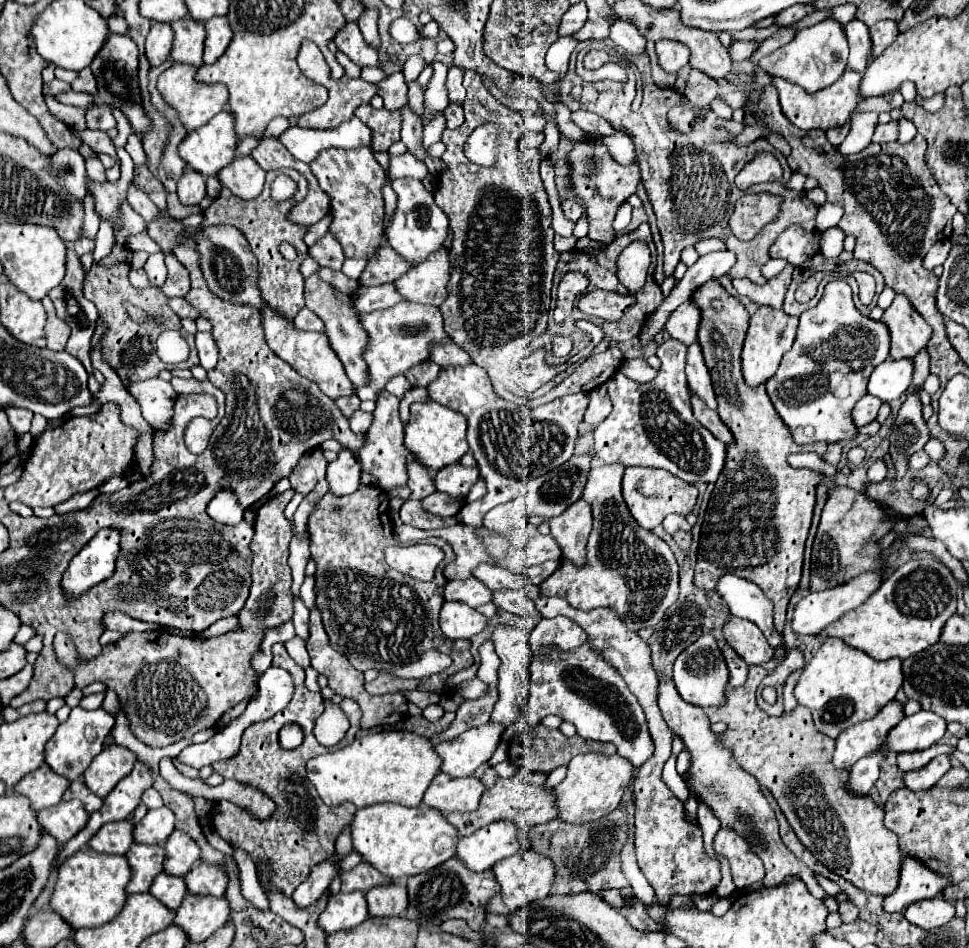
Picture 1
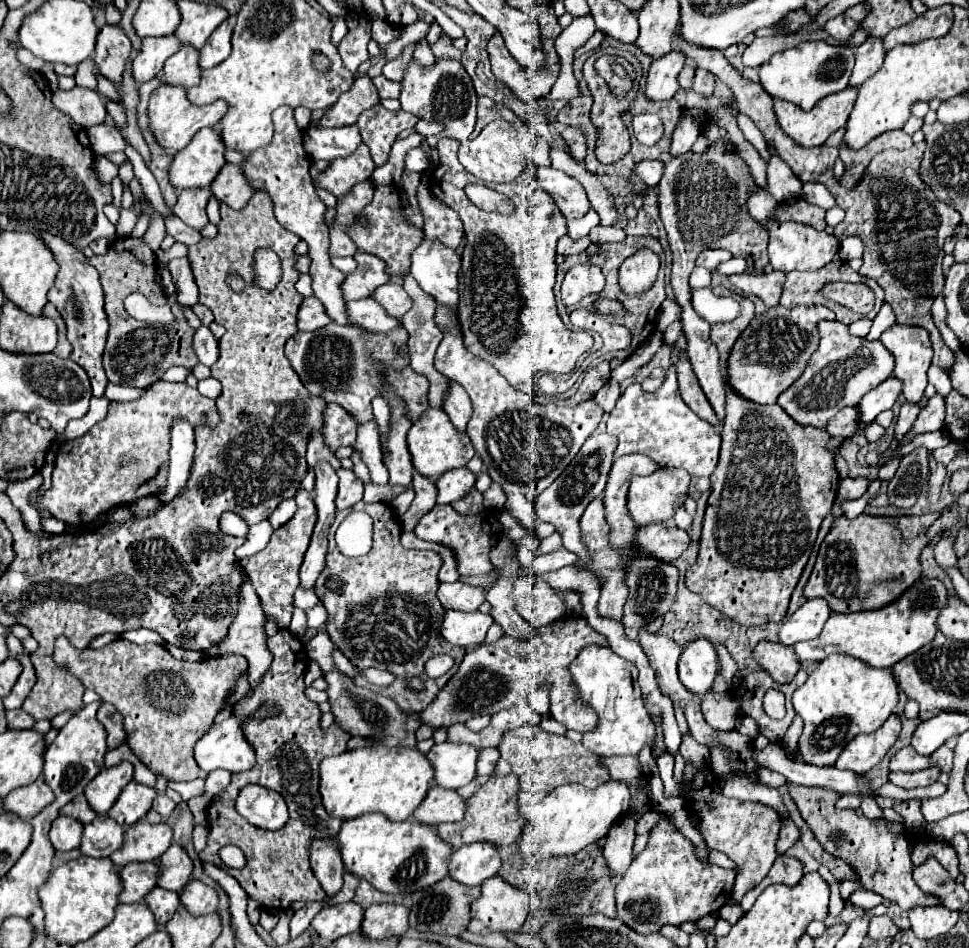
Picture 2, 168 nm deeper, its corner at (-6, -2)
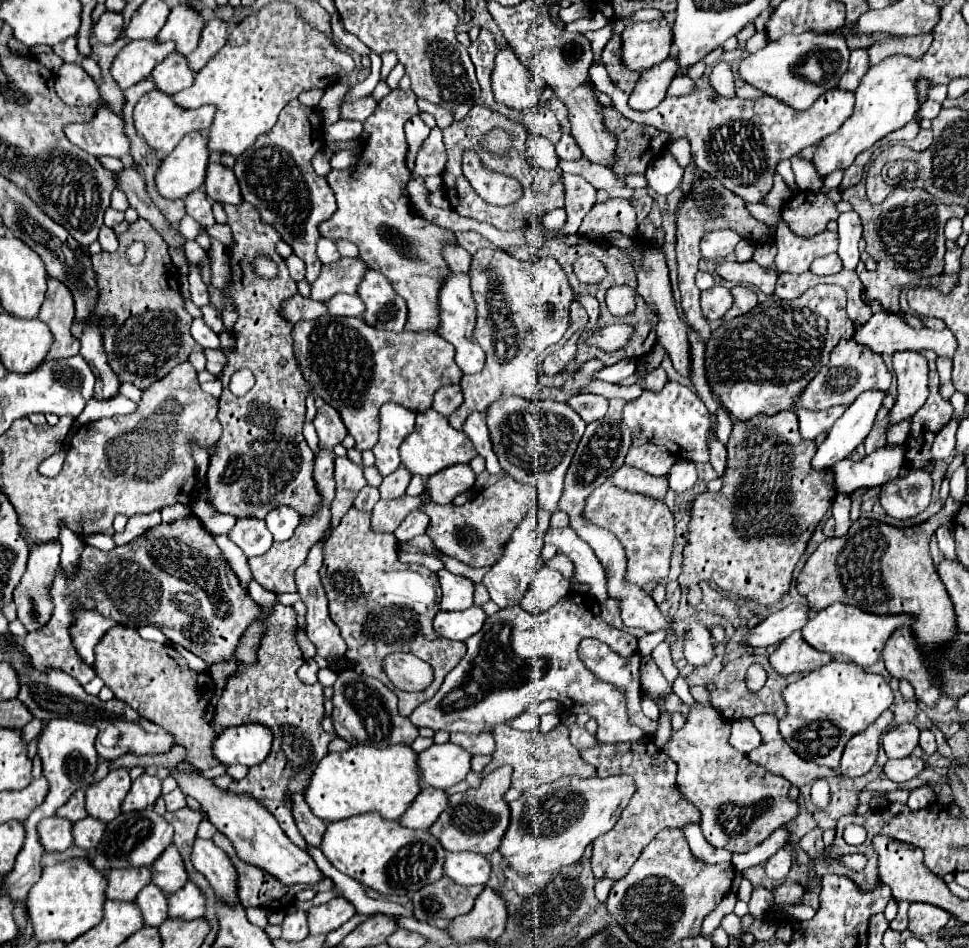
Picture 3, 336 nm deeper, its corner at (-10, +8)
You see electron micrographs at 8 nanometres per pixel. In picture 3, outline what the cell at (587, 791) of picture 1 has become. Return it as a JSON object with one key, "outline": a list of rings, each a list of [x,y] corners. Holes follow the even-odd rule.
{"outline":[[[629,775],[613,777],[565,777],[553,783],[525,791],[517,801],[511,801],[511,823],[501,841],[499,851],[505,855],[509,867],[525,875],[537,871],[555,871],[557,867],[577,863],[585,847],[617,823],[625,803],[635,791]]]}

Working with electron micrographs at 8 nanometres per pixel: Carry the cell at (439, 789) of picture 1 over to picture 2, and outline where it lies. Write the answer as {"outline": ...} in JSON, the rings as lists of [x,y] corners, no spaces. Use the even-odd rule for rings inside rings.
{"outline":[[[433,785],[427,791],[427,797],[423,799],[423,803],[415,809],[413,817],[419,823],[437,827],[443,821],[461,821],[463,813],[465,813],[465,803],[457,795],[457,791],[441,789]]]}

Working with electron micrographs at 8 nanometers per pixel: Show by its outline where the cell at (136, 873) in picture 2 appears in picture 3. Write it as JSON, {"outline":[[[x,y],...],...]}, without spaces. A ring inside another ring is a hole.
{"outline":[[[125,867],[125,869],[111,869],[107,887],[107,899],[117,901],[135,901],[137,893],[151,883],[151,869],[149,867]]]}

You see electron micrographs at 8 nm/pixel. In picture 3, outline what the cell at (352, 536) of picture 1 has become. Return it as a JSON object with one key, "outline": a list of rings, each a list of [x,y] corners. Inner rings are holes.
{"outline":[[[351,507],[347,515],[341,519],[337,529],[331,533],[331,537],[325,541],[325,561],[321,567],[321,583],[325,587],[325,593],[329,597],[329,615],[341,629],[341,637],[347,643],[345,657],[349,659],[351,667],[359,675],[377,677],[383,681],[397,697],[399,697],[399,713],[403,717],[409,717],[411,711],[421,705],[423,701],[431,699],[437,689],[441,687],[445,675],[459,663],[459,659],[465,655],[465,643],[445,639],[445,643],[435,643],[437,633],[433,631],[433,619],[439,613],[441,589],[435,572],[425,566],[403,564],[399,561],[399,541],[395,533],[377,533],[371,529],[371,511],[363,511],[357,507]],[[391,653],[413,653],[415,657],[427,661],[435,671],[435,681],[421,693],[407,693],[401,689],[395,689],[389,677],[383,673],[383,659]]]}

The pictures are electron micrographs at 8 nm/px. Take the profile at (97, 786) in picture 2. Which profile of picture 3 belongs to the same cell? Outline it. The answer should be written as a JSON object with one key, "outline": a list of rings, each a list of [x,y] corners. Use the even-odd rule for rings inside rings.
{"outline":[[[113,769],[101,781],[87,787],[87,813],[105,823],[113,821],[121,811],[121,801],[131,787],[129,769]]]}

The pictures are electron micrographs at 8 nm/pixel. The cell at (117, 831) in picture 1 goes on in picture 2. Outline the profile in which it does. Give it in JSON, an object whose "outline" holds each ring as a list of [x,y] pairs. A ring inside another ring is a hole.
{"outline":[[[95,817],[83,827],[79,851],[87,857],[109,857],[123,845],[125,829],[109,817]]]}

